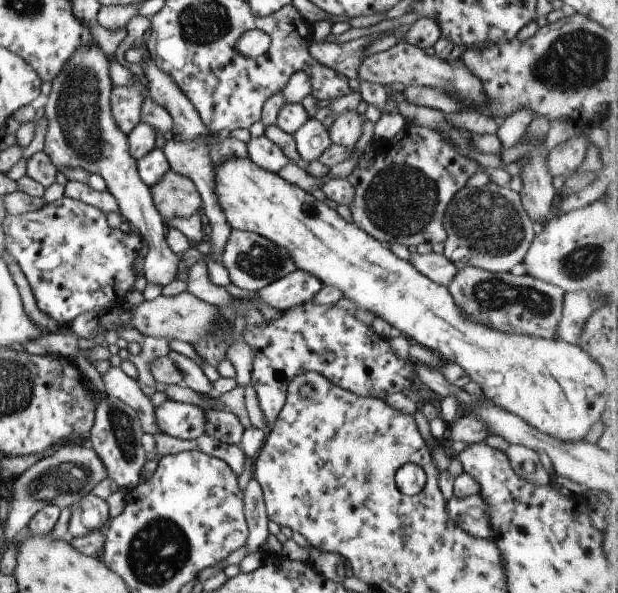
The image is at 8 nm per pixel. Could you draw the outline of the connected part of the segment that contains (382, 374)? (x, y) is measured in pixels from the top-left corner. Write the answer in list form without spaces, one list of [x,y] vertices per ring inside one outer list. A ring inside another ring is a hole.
[[[306,302],[305,304],[300,304],[295,308],[290,308],[289,310],[283,311],[284,314],[281,318],[275,319],[273,321],[268,321],[263,319],[261,324],[251,324],[248,321],[247,332],[245,333],[243,341],[248,343],[252,349],[255,359],[253,359],[253,371],[251,371],[251,382],[250,385],[255,388],[257,396],[259,399],[259,407],[263,411],[269,427],[265,428],[266,432],[269,432],[270,429],[274,426],[274,422],[277,420],[278,414],[281,412],[281,409],[285,406],[286,398],[288,395],[288,384],[292,383],[294,378],[297,378],[299,375],[302,375],[306,372],[316,372],[319,373],[322,377],[325,377],[328,381],[331,381],[334,385],[341,387],[343,390],[348,390],[350,393],[365,397],[365,398],[378,398],[384,400],[387,394],[393,394],[396,392],[401,392],[407,388],[410,384],[413,384],[414,381],[414,363],[411,360],[399,359],[393,351],[389,348],[388,341],[383,337],[380,337],[371,326],[367,326],[365,323],[357,320],[354,315],[349,315],[345,309],[341,309],[334,305],[316,305],[315,303]],[[333,353],[333,361],[325,361],[323,359],[323,354]]]

